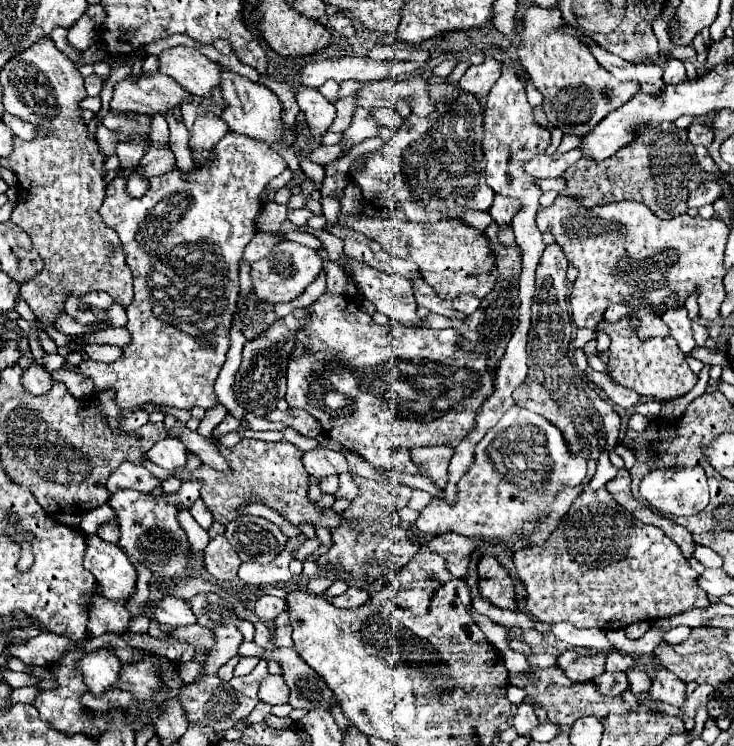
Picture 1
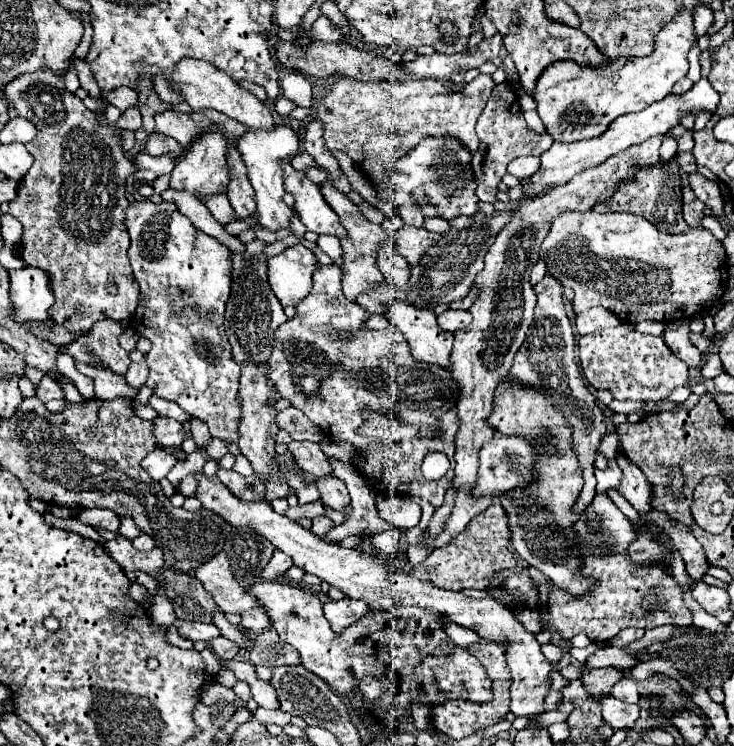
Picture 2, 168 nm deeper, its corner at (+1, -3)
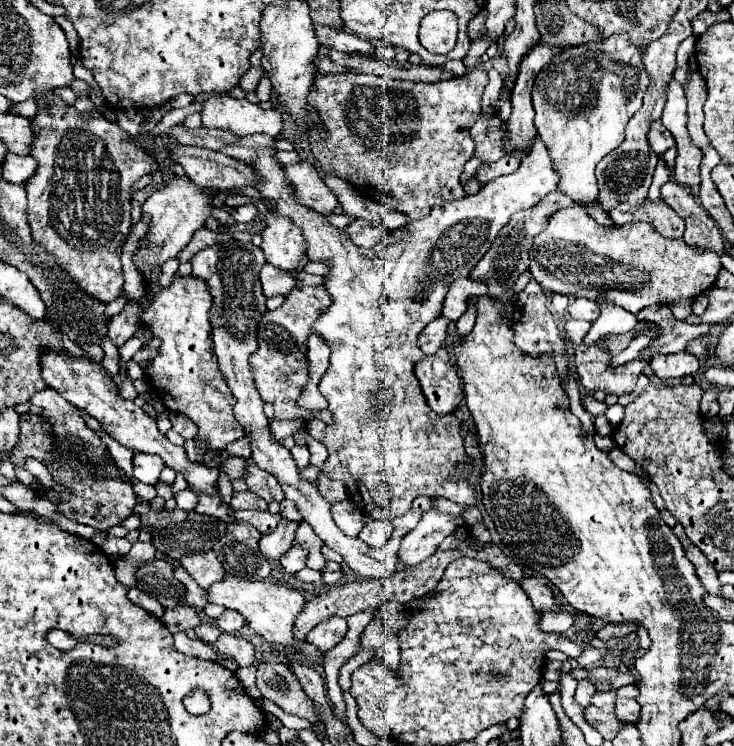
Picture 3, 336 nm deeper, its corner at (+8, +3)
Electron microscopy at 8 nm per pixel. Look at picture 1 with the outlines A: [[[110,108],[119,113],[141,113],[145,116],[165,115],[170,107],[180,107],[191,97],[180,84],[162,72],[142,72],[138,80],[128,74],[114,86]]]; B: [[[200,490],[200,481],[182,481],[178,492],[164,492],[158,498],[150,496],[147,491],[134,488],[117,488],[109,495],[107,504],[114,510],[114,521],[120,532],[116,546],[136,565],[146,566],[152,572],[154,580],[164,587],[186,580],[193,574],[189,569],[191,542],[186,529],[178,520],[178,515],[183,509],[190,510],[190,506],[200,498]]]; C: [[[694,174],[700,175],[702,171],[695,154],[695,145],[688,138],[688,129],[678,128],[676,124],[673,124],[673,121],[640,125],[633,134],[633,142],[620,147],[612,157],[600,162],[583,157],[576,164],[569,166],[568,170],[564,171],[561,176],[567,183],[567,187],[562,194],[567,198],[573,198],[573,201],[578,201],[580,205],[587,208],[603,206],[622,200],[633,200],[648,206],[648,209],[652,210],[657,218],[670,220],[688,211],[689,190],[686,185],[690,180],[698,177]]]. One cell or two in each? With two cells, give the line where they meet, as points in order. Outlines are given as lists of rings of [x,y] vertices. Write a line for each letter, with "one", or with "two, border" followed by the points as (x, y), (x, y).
A: one
B: one
C: one

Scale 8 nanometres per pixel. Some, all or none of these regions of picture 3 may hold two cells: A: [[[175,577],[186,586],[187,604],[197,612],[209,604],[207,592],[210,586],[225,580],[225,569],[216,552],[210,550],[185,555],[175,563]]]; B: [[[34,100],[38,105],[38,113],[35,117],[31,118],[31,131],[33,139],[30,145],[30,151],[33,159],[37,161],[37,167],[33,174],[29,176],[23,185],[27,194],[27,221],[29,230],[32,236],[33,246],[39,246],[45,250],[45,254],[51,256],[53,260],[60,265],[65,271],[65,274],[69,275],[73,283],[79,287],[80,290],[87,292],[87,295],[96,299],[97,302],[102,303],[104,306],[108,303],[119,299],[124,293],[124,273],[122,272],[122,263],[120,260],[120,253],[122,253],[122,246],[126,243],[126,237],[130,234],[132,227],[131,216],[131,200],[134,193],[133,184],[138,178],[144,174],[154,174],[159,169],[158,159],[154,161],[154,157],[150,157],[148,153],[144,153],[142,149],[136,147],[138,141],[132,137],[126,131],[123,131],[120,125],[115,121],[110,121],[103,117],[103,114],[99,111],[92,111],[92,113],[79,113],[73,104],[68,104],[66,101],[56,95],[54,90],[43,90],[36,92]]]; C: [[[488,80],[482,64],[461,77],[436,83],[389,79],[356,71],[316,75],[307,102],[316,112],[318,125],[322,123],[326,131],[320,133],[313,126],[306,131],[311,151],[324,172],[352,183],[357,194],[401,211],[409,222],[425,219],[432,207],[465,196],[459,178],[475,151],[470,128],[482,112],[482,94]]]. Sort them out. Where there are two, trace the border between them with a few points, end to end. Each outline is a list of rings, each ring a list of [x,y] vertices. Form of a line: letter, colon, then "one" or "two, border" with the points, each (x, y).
A: two, border (178, 562), (192, 578), (206, 592)
B: one
C: one

